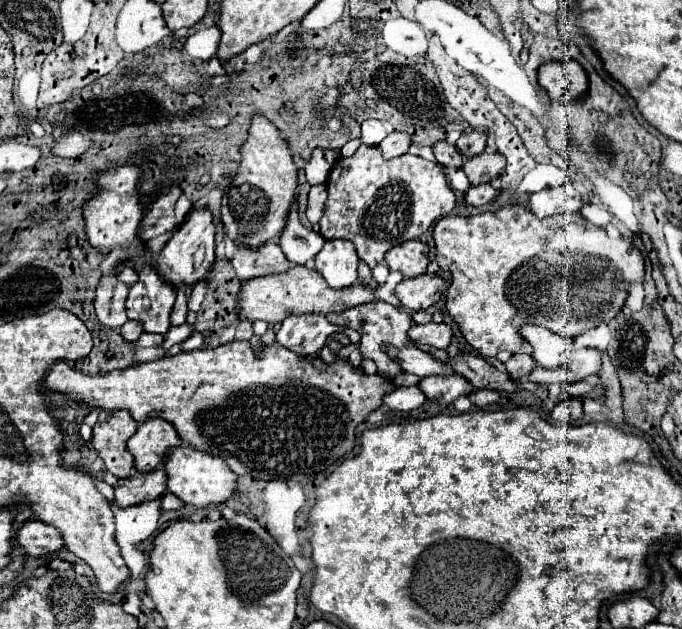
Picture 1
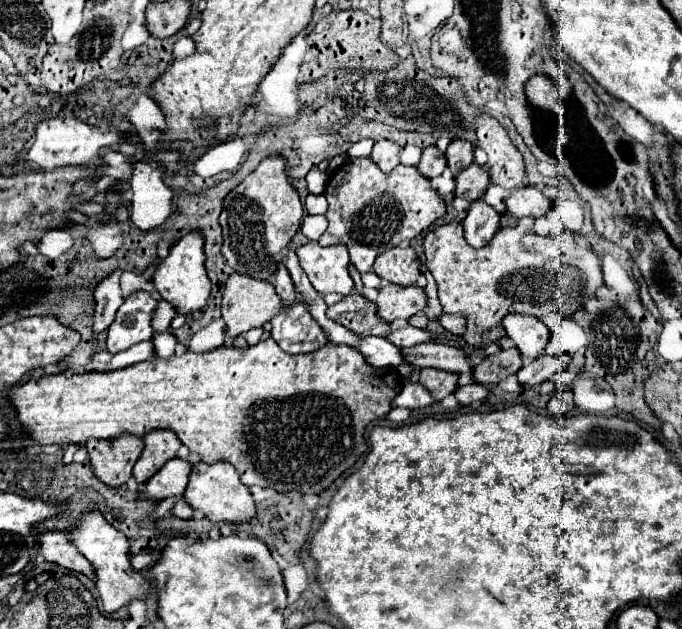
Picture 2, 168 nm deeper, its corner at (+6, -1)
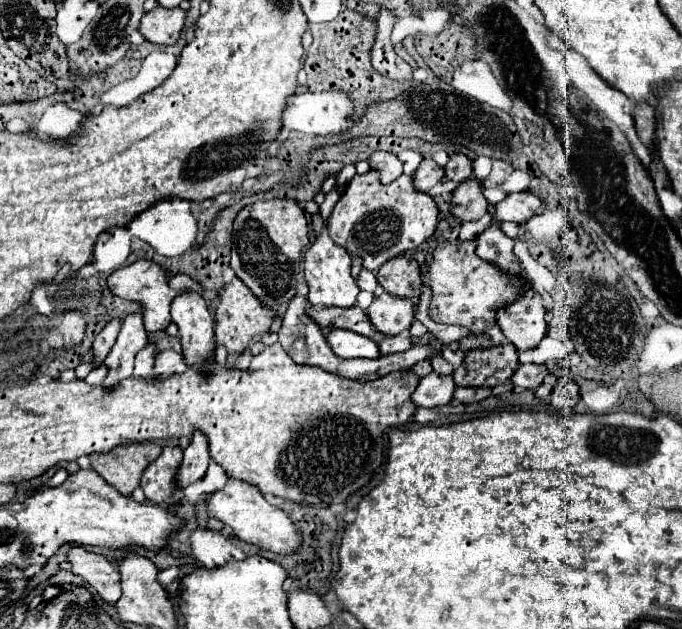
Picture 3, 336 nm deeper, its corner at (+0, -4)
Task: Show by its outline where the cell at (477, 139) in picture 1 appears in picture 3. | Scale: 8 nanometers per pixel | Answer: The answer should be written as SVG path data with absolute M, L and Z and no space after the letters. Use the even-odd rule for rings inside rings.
M453 154L445 166L445 178L453 180L453 182L463 182L467 178L471 178L473 174L473 166L471 160L465 154Z

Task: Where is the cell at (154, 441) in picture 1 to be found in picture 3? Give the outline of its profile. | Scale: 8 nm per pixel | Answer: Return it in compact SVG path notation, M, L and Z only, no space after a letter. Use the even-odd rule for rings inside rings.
M163 448L163 454L143 472L141 488L145 492L145 498L153 504L167 504L173 506L179 500L175 498L179 486L177 486L177 470L183 460L181 448Z

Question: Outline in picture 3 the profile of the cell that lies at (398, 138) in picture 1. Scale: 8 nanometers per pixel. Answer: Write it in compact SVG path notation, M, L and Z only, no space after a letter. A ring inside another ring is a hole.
M375 152L369 158L369 166L371 166L371 170L379 172L379 180L383 184L391 184L395 178L399 178L403 174L401 160L391 152Z

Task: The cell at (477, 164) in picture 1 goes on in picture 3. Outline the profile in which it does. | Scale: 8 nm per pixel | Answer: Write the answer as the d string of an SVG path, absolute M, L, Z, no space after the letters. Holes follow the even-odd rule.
M469 178L457 186L451 200L451 214L461 222L479 220L487 214L489 204L481 192L481 184L475 178Z

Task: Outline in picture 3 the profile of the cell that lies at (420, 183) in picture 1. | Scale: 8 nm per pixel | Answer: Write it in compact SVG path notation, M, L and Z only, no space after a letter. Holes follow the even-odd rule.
M369 170L367 174L357 174L341 194L329 218L329 236L351 256L363 258L367 270L377 270L387 260L425 242L435 232L437 214L433 198L415 190L411 176L403 174L385 186L379 182L379 174Z

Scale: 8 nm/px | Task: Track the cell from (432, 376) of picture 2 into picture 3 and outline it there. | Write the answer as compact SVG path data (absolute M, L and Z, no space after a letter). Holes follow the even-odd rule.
M435 354L435 358L431 358L431 366L433 366L433 370L435 370L437 374L441 374L441 376L449 376L449 374L453 372L453 366L451 366L441 354Z

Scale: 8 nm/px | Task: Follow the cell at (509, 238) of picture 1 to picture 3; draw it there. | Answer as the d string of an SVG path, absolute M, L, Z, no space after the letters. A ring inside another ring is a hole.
M441 242L433 252L433 262L427 272L431 280L433 298L429 304L429 316L435 322L443 324L457 324L469 328L473 334L485 332L489 326L495 324L495 314L507 302L519 298L521 294L521 280L499 272L493 264L481 260L475 254L473 242Z

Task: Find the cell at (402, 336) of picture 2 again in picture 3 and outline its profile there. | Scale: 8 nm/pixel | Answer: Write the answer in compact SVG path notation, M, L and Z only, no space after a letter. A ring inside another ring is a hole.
M385 336L379 344L381 356L403 352L403 350L409 350L409 348L411 348L411 340L407 336Z

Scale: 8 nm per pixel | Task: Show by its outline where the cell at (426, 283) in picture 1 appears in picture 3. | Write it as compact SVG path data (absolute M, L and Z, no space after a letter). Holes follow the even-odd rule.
M391 294L377 296L367 308L367 316L377 332L385 336L397 336L407 330L413 322L415 308L409 300L397 298Z

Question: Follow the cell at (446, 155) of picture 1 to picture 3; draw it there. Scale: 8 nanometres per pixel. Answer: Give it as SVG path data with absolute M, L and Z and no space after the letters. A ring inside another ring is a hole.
M423 158L423 162L419 164L419 168L413 174L413 184L417 190L427 192L429 188L433 188L435 184L439 184L443 180L443 168L433 160L433 158Z

